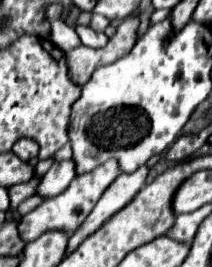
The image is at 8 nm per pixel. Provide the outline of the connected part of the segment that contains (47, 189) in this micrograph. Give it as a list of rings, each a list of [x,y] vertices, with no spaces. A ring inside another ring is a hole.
[[[72,159],[56,161],[50,167],[50,171],[42,177],[42,183],[38,185],[38,195],[54,197],[56,193],[62,193],[74,177],[76,177],[76,167],[74,167]]]

